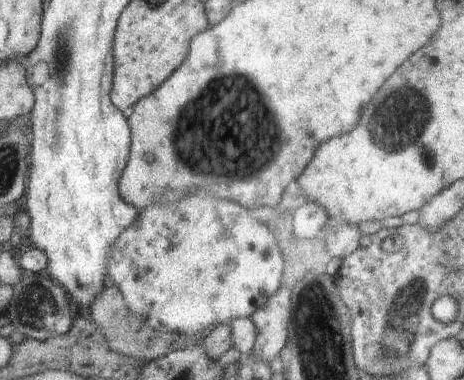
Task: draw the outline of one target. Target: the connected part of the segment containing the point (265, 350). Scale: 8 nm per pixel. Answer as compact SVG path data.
M281 287L250 317L257 333L250 357L270 363L279 355L289 337L289 315L291 289Z

